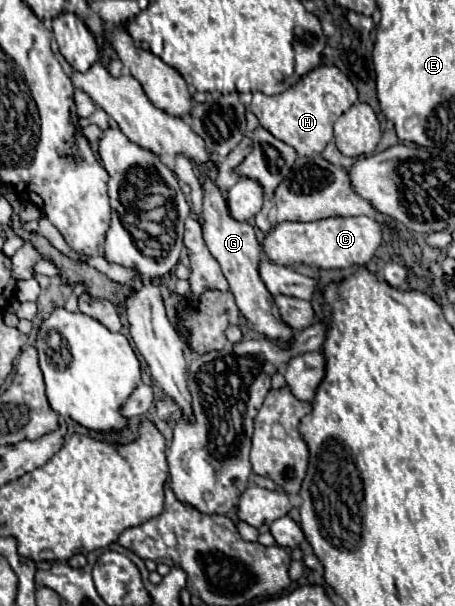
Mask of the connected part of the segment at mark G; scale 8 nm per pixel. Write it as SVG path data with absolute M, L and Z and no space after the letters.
M210 179L204 181L204 241L210 249L212 257L220 263L224 277L230 283L232 295L236 299L236 305L240 313L248 319L254 331L262 333L266 339L290 343L294 339L294 329L286 325L280 317L280 311L274 303L274 297L266 289L264 281L260 279L260 261L262 261L262 247L256 241L254 227L250 223L238 223L236 219L230 219L230 213L226 211L226 197L218 191L216 185L212 185Z

